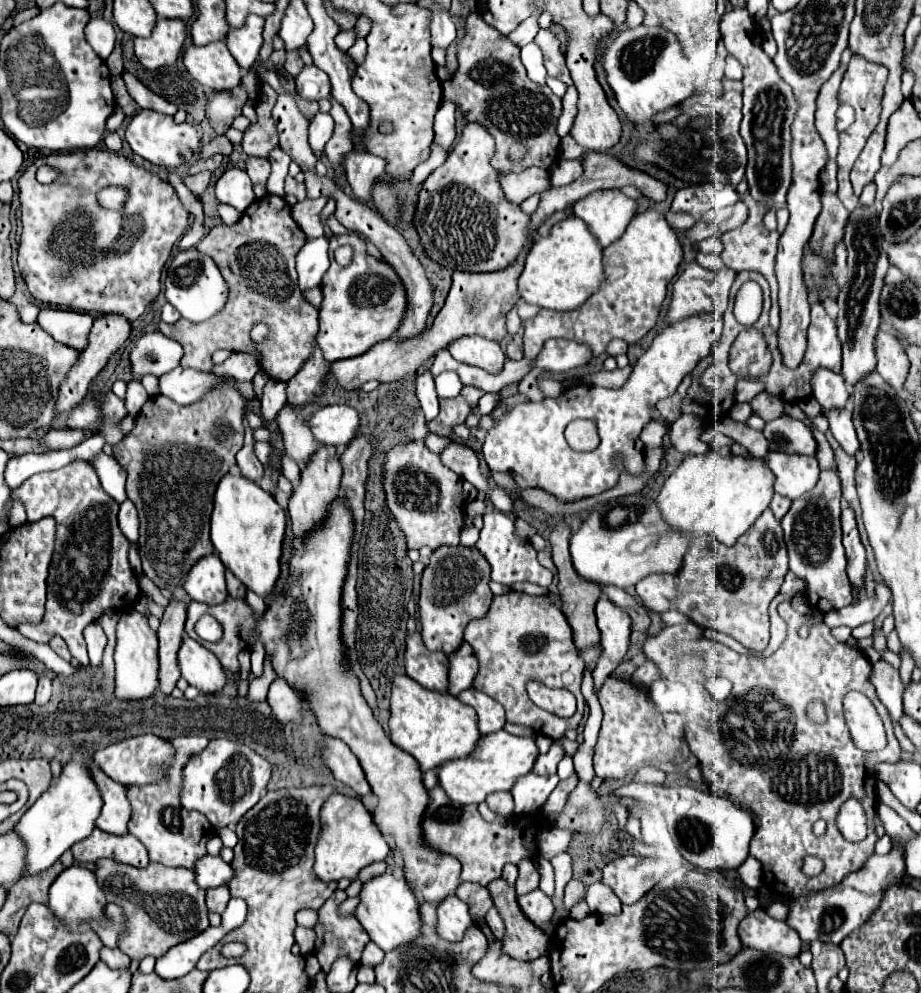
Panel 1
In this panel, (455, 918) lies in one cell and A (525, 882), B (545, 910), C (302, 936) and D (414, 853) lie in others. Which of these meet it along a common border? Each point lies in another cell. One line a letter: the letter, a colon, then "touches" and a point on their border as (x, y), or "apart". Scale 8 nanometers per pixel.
A: apart
B: apart
C: apart
D: touches (445, 898)

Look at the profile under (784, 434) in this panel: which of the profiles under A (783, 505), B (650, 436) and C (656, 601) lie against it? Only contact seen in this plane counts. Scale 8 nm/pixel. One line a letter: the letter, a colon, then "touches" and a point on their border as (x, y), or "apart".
A: apart
B: apart
C: apart

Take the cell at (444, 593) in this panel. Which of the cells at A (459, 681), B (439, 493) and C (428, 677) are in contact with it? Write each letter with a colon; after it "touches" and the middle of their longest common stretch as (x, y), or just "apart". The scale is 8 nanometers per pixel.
A: touches (456, 650)
B: touches (446, 544)
C: touches (427, 647)

